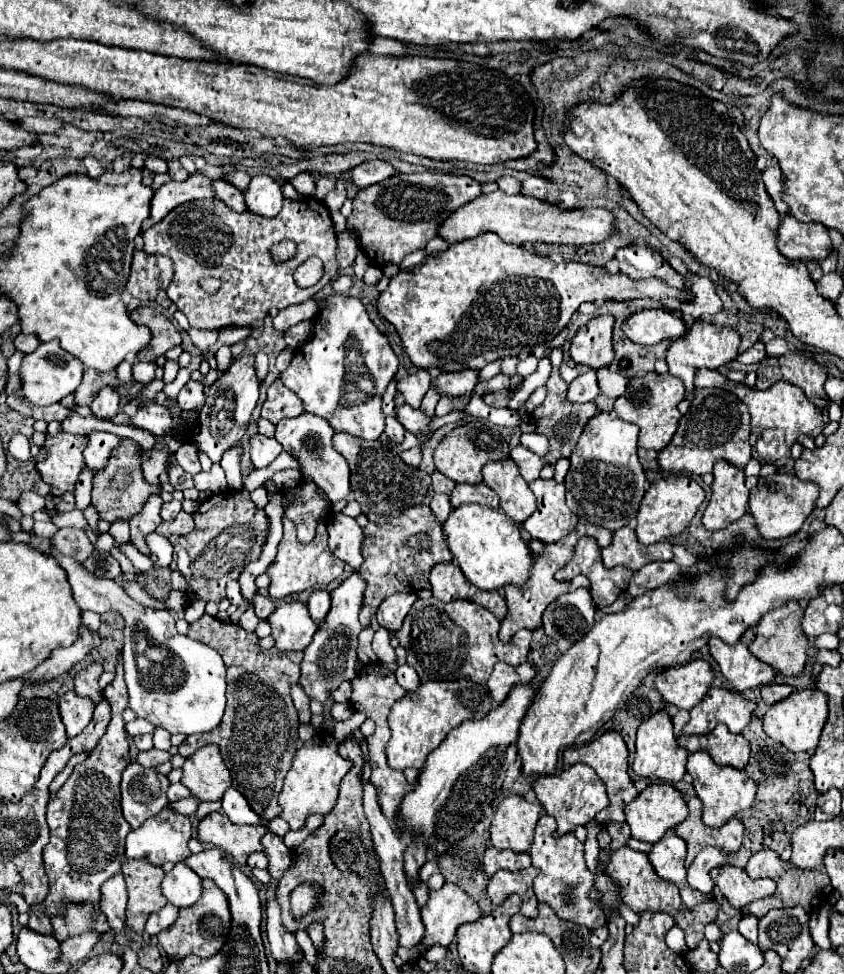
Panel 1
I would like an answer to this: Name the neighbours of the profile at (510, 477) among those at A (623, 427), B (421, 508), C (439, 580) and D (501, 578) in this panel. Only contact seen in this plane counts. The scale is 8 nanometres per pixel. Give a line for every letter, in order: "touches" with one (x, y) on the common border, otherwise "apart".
A: apart
B: apart
C: apart
D: touches (509, 517)

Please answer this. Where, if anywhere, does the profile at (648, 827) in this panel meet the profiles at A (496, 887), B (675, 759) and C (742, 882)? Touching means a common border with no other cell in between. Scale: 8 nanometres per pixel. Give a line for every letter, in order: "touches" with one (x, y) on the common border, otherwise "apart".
A: apart
B: touches (662, 782)
C: apart

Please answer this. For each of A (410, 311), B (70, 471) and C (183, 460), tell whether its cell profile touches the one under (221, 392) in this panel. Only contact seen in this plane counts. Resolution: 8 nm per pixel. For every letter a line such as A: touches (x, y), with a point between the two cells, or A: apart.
A: apart
B: apart
C: touches (195, 446)

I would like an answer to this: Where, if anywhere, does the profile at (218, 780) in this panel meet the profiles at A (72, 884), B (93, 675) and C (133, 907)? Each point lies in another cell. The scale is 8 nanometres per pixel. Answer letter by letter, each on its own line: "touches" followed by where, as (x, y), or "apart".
A: apart
B: apart
C: apart

